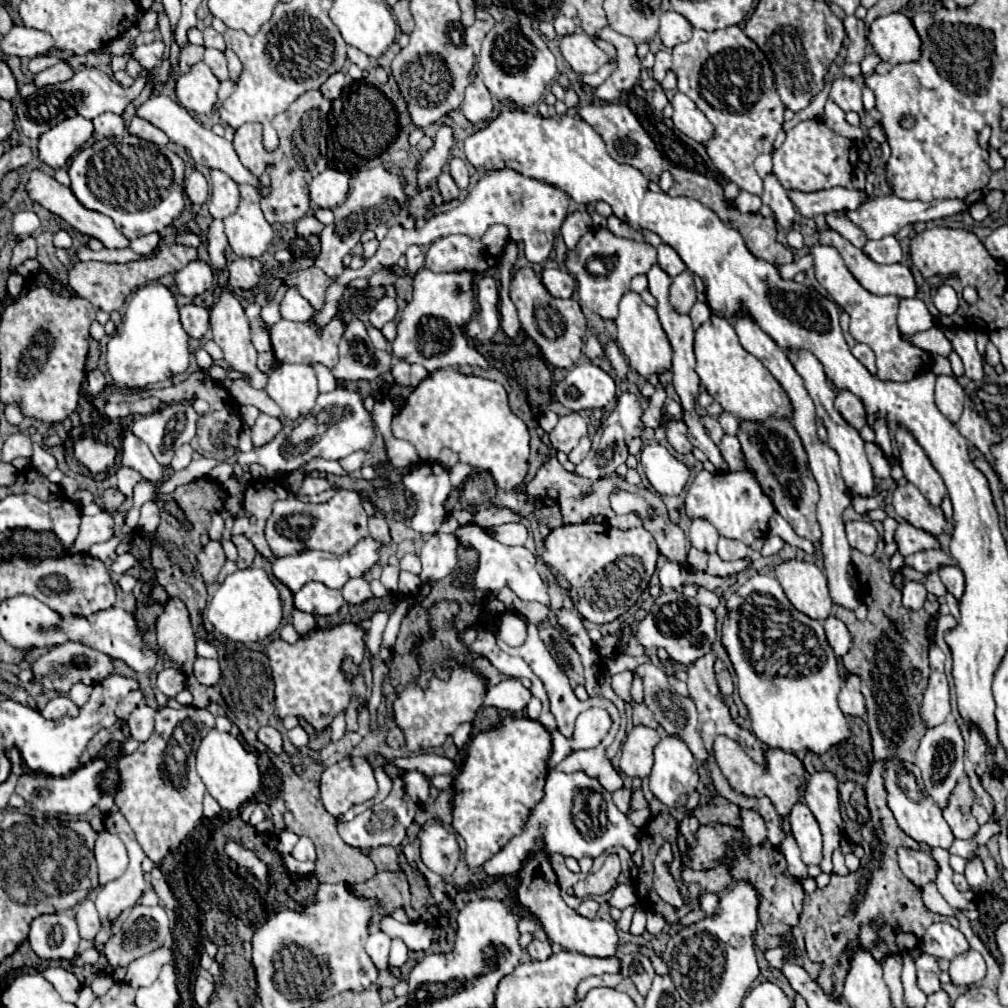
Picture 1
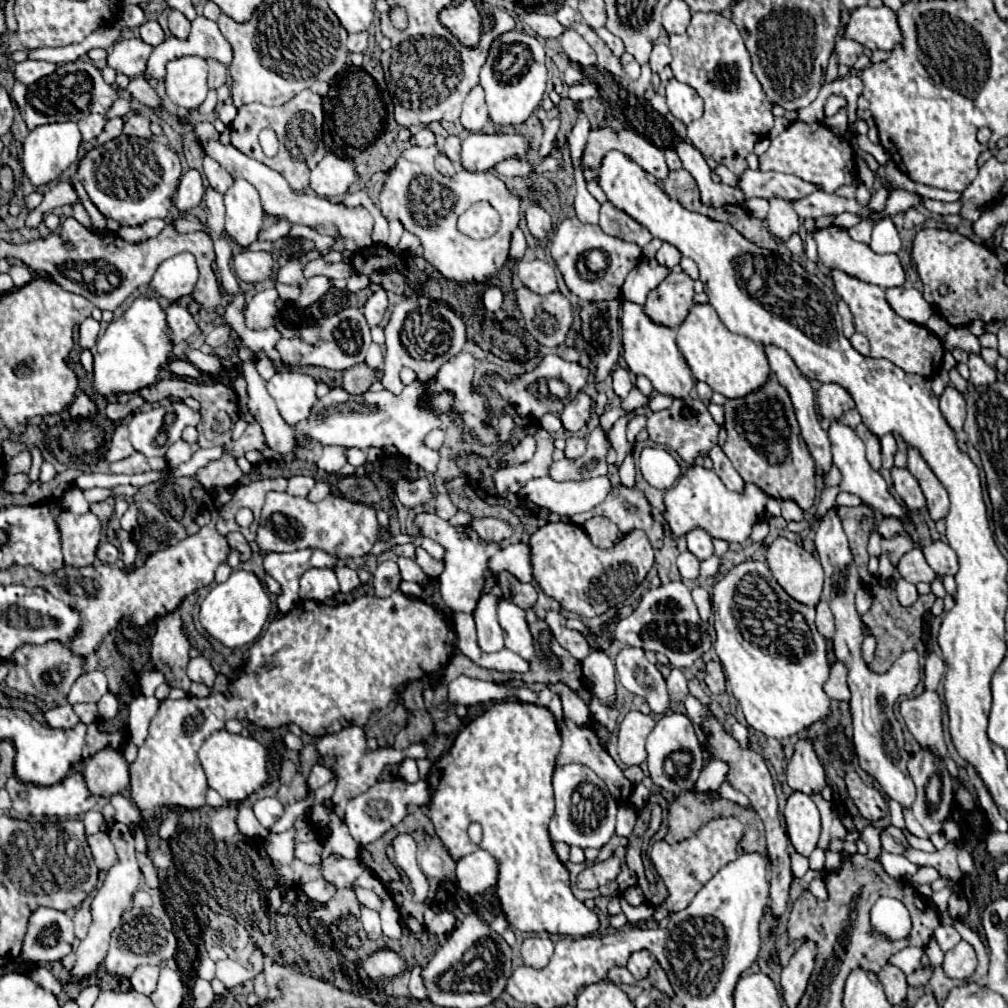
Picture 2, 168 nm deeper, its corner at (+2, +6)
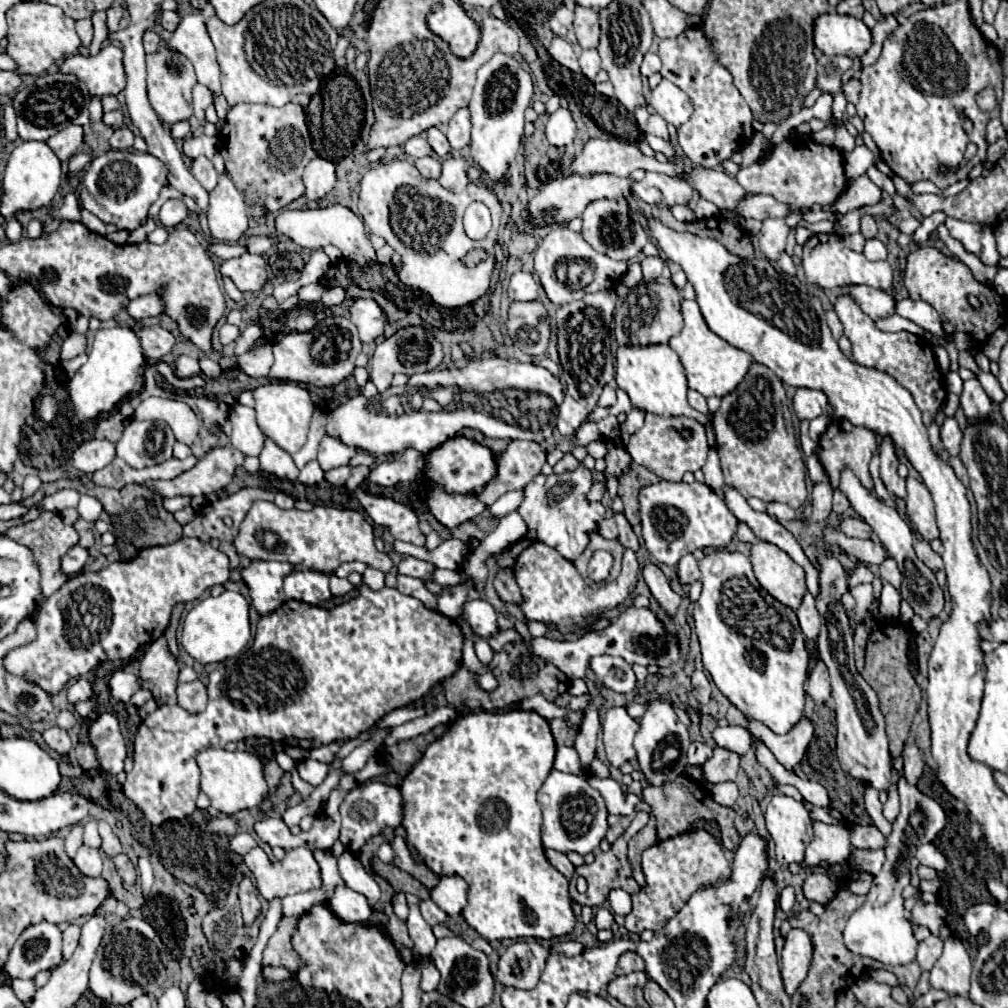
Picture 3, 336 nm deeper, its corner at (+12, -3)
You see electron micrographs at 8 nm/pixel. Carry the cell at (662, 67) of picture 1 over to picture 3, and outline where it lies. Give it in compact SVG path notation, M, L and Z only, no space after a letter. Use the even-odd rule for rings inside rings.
M647 52L641 64L641 74L643 76L651 76L659 72L661 68L661 60L655 52Z

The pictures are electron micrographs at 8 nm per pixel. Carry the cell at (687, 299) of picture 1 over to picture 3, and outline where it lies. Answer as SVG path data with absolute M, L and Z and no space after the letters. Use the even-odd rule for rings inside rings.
M659 282L639 284L631 288L629 296L621 302L619 312L615 312L615 334L619 344L667 344L669 338L677 336L683 328L681 318L681 294L675 286L665 286Z

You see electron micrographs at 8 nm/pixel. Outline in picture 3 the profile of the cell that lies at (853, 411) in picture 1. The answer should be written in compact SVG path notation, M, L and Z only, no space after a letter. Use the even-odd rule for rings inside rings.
M799 388L793 396L793 408L799 416L799 420L813 420L827 412L829 400L821 390L807 390Z

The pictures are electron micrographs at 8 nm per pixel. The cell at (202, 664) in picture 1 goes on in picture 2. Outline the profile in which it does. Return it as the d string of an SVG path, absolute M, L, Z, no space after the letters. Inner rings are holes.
M195 657L187 665L187 677L195 683L203 683L207 687L213 687L215 683L215 669L205 657Z

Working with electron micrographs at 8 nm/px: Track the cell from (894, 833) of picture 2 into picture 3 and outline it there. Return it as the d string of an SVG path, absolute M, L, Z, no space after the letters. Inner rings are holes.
M871 824L851 826L849 832L851 832L851 842L857 848L873 848L873 850L885 848L885 836Z

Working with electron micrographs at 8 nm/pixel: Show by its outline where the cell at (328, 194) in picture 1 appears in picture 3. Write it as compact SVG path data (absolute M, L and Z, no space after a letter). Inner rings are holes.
M313 158L303 172L305 196L315 202L327 196L335 188L335 182L337 182L335 166L323 158Z

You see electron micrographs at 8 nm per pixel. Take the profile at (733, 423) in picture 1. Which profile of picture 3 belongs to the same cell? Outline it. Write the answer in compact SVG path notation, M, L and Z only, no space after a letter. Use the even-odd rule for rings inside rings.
M625 344L617 348L617 366L615 380L621 390L625 390L631 402L645 412L653 412L659 416L689 416L701 424L707 424L709 418L697 410L693 410L687 401L688 385L679 356L669 348L669 344L649 344L635 346Z

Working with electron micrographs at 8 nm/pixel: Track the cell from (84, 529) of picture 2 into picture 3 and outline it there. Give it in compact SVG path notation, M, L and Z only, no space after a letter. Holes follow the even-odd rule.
M43 512L37 520L15 526L7 532L9 538L13 538L19 544L25 544L33 550L39 566L41 566L41 588L43 588L43 600L47 600L53 592L57 592L63 584L67 584L69 576L65 576L65 572L61 572L61 556L65 556L65 552L69 552L69 548L73 548L79 542L79 534L73 526L67 526L61 522L59 514L55 512Z

